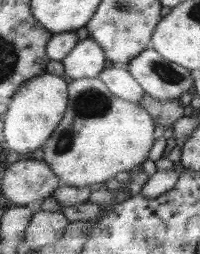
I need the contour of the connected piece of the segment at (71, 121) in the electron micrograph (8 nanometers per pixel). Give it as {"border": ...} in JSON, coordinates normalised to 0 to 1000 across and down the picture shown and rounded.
{"border":[[[475,307],[365,311],[340,331],[340,417],[295,496],[210,575],[215,634],[255,657],[310,724],[370,736],[445,736],[455,724],[565,720],[595,677],[670,677],[710,665],[775,559],[765,516],[775,484],[725,429],[690,409],[615,394],[565,374],[525,327]]]}

